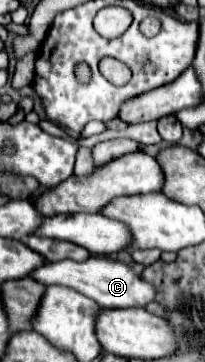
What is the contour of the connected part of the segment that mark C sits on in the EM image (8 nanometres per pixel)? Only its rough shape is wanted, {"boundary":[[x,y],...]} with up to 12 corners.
{"boundary":[[90,256],[30,274],[104,308],[140,308],[156,288],[126,264]]}

